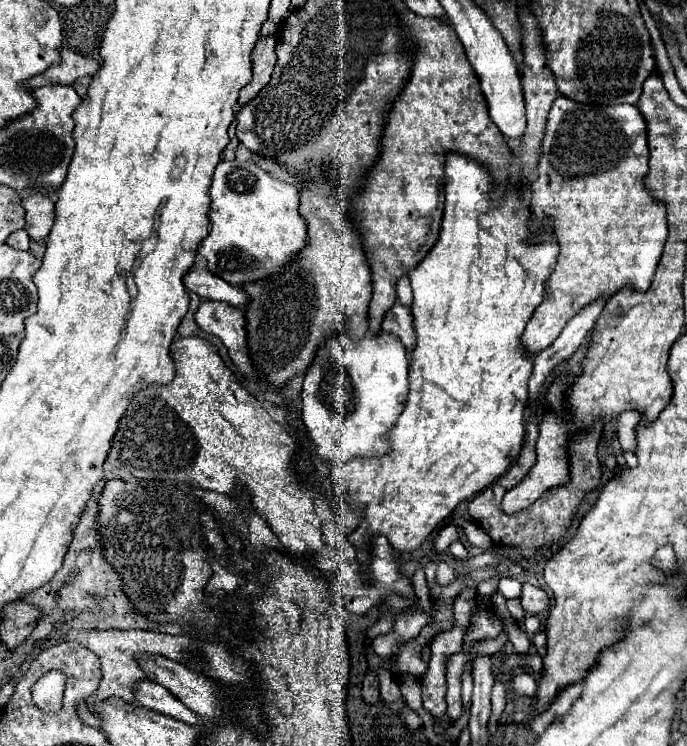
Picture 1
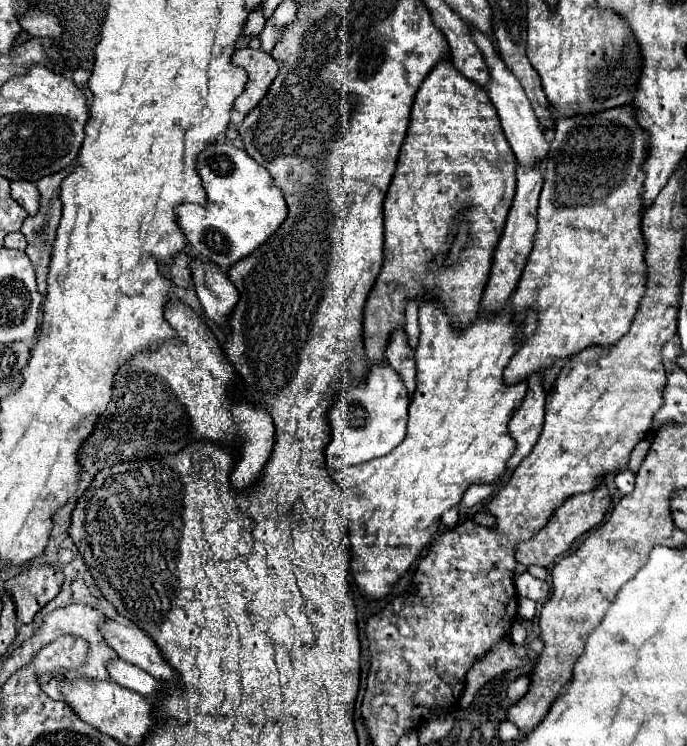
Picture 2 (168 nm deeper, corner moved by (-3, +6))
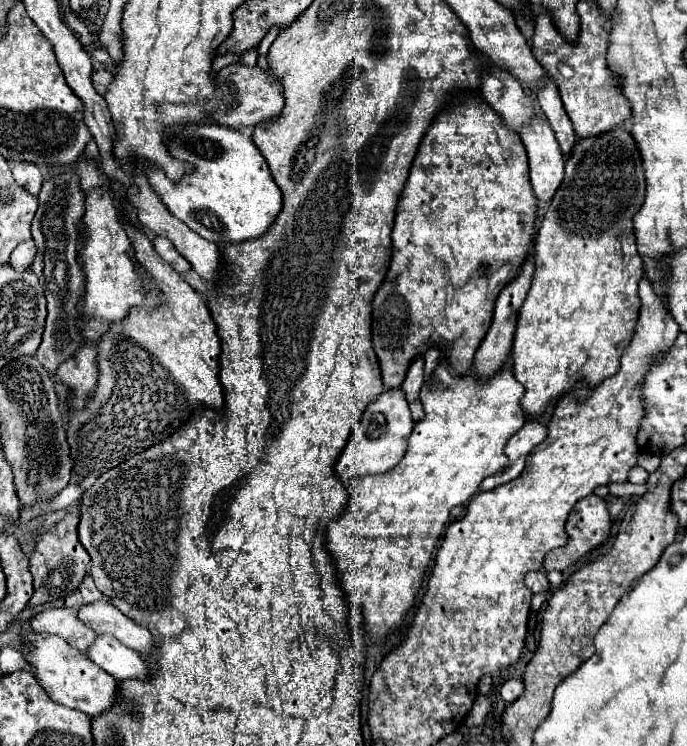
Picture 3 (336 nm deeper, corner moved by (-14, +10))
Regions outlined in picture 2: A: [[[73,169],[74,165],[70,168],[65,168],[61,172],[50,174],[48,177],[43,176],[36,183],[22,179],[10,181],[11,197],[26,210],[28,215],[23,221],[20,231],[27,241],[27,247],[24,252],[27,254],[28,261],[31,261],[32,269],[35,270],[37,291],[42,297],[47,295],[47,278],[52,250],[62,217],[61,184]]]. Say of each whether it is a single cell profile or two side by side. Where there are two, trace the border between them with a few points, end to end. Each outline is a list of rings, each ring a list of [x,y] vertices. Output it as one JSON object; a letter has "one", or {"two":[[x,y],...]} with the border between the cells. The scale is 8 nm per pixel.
{"A":{"two":[[36,183],[35,185],[38,190],[37,211],[34,214],[28,215]]}}

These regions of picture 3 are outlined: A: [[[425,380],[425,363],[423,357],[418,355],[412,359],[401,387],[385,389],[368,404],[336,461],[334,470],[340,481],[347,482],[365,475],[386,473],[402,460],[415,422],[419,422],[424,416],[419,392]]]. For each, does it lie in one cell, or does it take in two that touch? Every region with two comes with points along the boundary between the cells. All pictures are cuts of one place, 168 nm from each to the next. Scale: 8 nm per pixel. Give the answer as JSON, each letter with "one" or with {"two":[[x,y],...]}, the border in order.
{"A":{"two":[[401,387],[407,399],[411,416],[415,421]]}}

